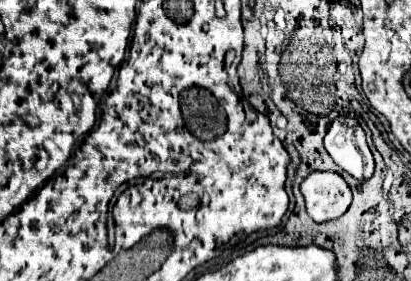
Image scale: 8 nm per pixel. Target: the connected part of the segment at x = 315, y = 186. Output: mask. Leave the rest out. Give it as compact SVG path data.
M313 171L301 185L301 195L305 197L307 213L315 221L331 221L341 217L351 205L351 189L339 173L333 171Z

